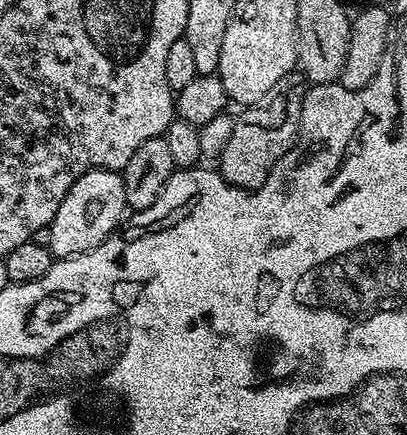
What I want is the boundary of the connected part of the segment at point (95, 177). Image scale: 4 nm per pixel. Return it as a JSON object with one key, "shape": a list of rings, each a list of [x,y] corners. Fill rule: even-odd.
{"shape":[[[95,168],[92,172],[82,174],[82,178],[78,178],[78,182],[70,186],[66,198],[62,198],[62,206],[58,206],[58,214],[54,214],[52,223],[48,225],[50,230],[48,248],[56,258],[86,254],[121,227],[128,211],[126,186],[120,172]]]}

